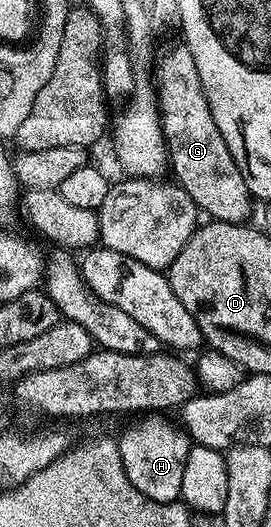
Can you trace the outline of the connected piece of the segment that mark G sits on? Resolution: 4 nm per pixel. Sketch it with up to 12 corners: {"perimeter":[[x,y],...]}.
{"perimeter":[[185,43],[154,81],[168,169],[207,218],[252,198]]}

